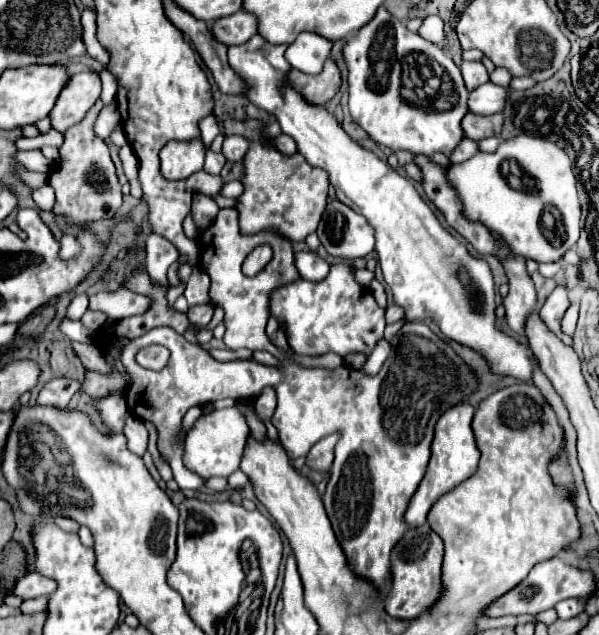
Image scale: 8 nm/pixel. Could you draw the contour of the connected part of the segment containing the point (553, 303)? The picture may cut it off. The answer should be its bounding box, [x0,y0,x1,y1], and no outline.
[540,285,573,346]

